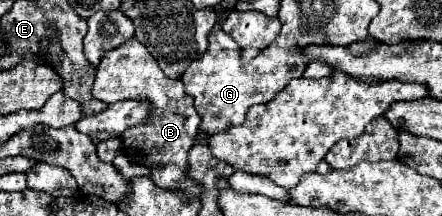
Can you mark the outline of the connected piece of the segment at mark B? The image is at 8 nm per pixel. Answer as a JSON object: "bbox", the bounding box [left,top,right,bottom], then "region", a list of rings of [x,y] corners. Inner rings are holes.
{"bbox":[92,37,202,199],"region":[[[132,37],[118,49],[112,49],[104,55],[96,71],[92,95],[108,105],[124,99],[148,101],[152,105],[152,111],[146,123],[130,127],[120,135],[124,153],[138,165],[150,167],[150,179],[160,189],[178,189],[188,193],[186,199],[200,199],[202,185],[194,183],[186,173],[188,151],[194,145],[200,129],[200,115],[194,109],[192,97],[190,101],[184,101],[188,93],[184,91],[184,83],[180,79],[168,79],[158,67],[158,61],[148,53],[148,49]]]}

